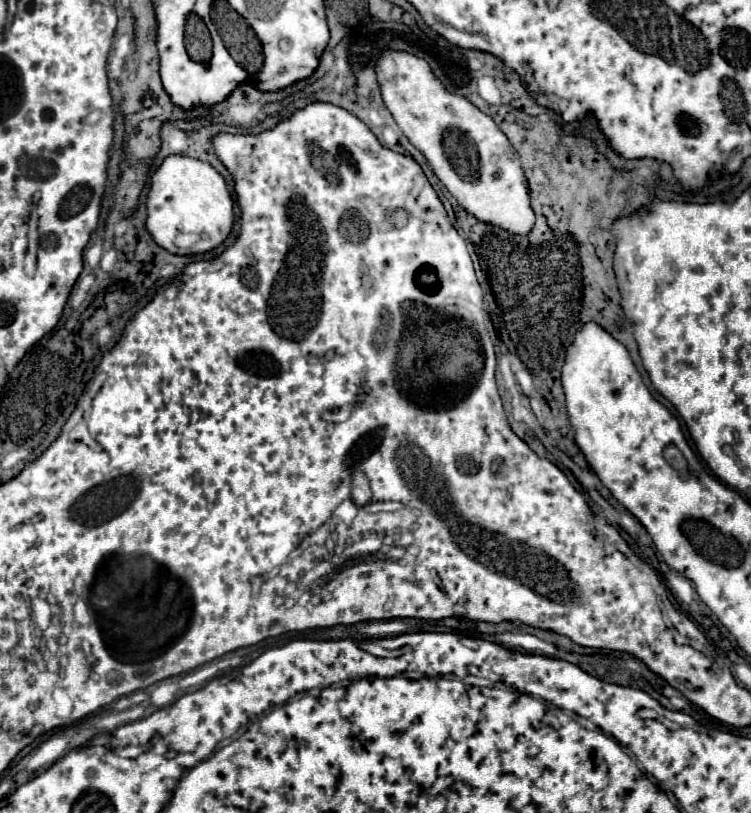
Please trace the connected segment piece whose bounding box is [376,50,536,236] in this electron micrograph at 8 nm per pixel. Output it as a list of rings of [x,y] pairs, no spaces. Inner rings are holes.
[[[386,50],[376,74],[382,98],[396,124],[432,166],[438,180],[458,204],[478,218],[516,236],[528,236],[536,216],[530,206],[530,190],[518,152],[490,116],[472,106],[464,96],[450,94],[432,74],[430,66],[408,52]]]

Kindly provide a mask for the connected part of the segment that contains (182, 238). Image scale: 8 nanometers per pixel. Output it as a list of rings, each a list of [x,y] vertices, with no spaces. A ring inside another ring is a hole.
[[[168,156],[152,176],[146,228],[158,246],[178,256],[206,254],[218,248],[234,226],[234,200],[226,180],[208,164],[188,156]]]

